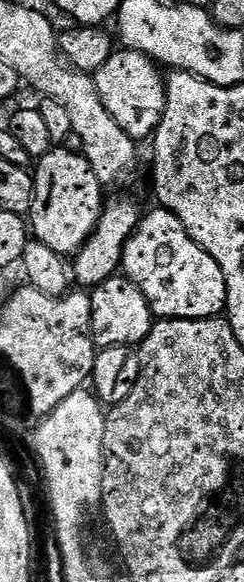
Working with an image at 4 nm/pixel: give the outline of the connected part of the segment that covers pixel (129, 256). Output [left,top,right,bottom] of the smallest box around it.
[120,207,226,319]

